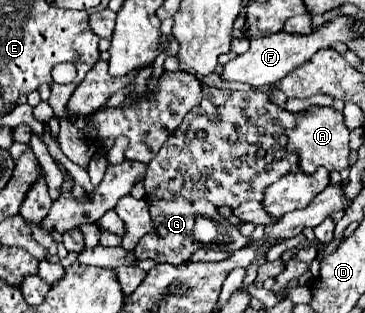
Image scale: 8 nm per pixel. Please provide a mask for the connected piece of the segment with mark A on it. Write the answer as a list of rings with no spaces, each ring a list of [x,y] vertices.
[[[311,107],[311,111],[303,117],[297,119],[297,127],[293,131],[289,131],[289,145],[295,149],[295,153],[299,155],[299,169],[305,175],[311,175],[317,167],[325,167],[327,171],[343,171],[345,167],[349,167],[349,129],[343,123],[343,115],[335,109],[329,107]]]

